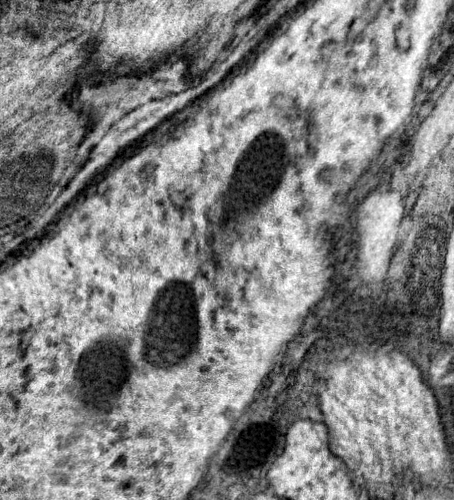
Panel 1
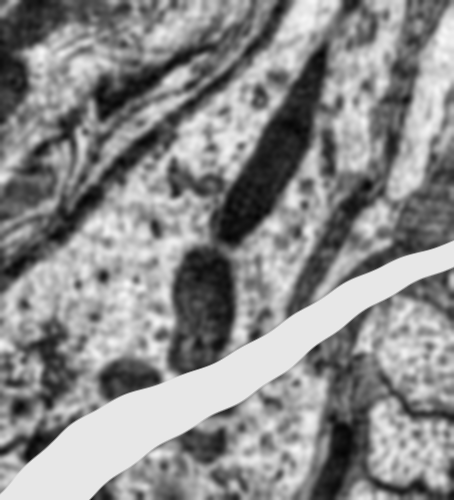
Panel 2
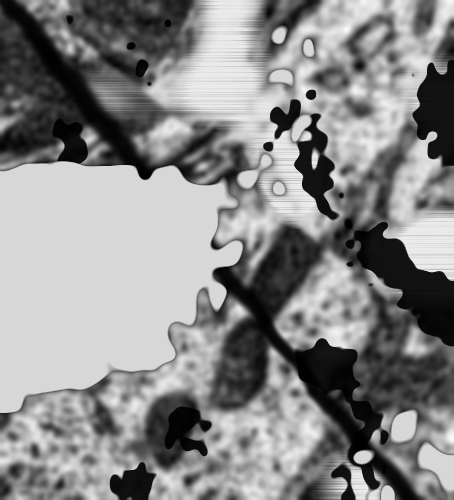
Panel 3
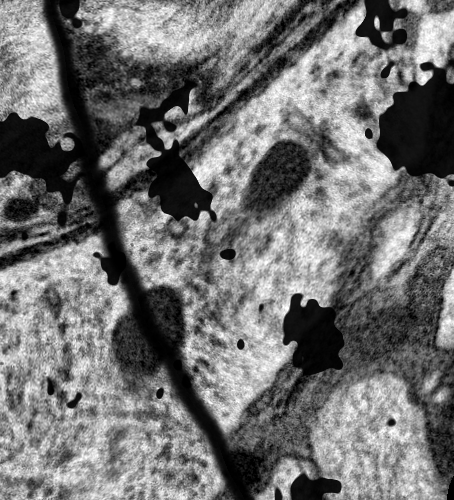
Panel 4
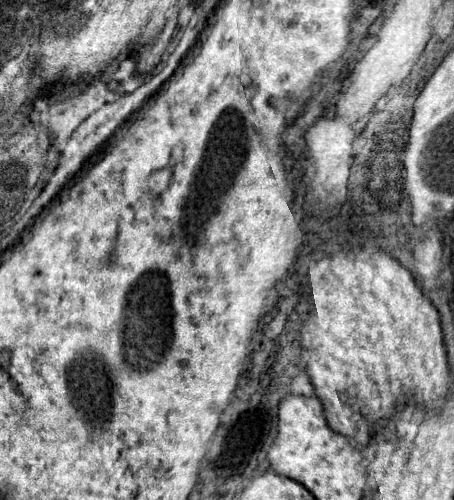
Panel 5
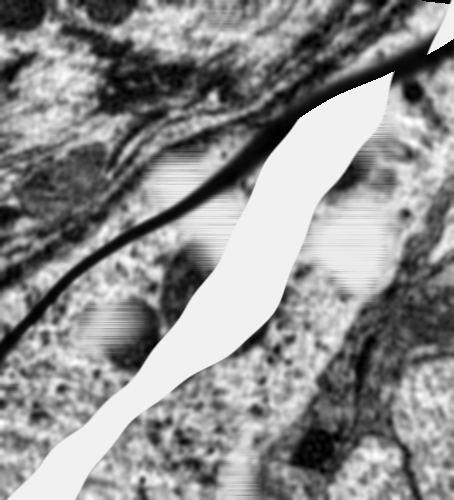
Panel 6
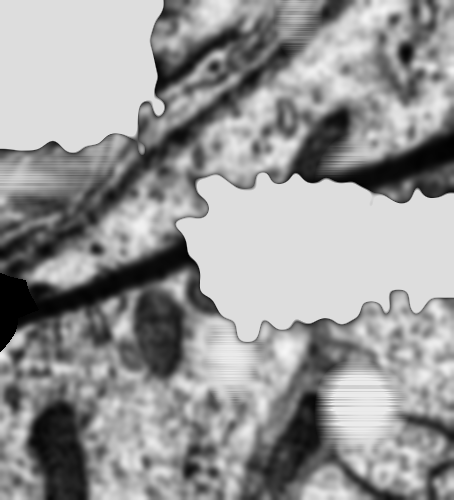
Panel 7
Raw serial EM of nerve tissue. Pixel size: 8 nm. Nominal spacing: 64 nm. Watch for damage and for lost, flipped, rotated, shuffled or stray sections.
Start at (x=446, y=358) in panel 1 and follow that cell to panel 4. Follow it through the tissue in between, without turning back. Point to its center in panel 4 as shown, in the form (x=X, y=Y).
(x=432, y=380)

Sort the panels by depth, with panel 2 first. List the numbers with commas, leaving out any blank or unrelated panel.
2, 7, 3, 5, 1, 4, 6

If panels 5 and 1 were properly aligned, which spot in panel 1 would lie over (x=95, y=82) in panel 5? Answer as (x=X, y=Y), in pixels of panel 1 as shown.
(x=147, y=78)

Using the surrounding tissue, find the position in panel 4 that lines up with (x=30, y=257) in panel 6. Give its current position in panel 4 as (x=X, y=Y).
(x=45, y=241)

